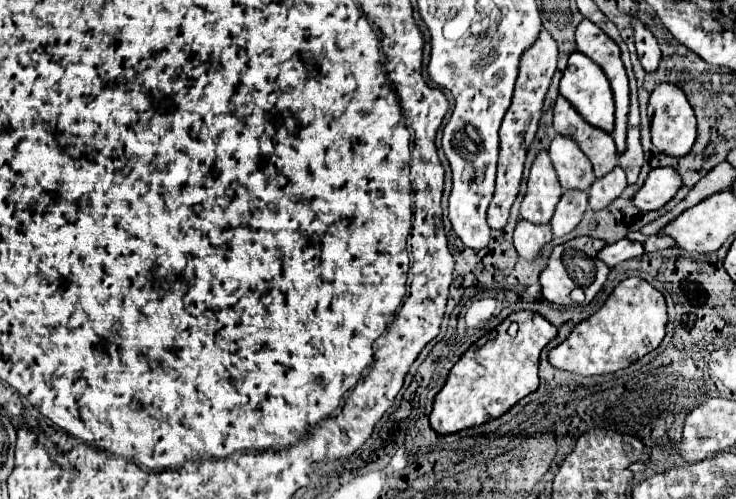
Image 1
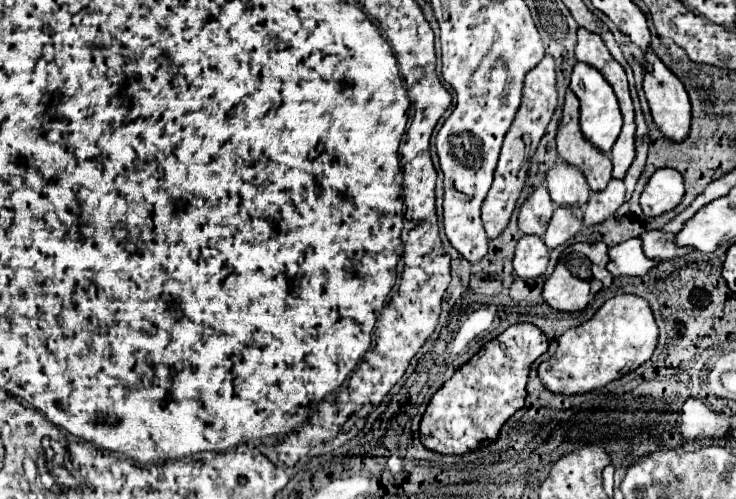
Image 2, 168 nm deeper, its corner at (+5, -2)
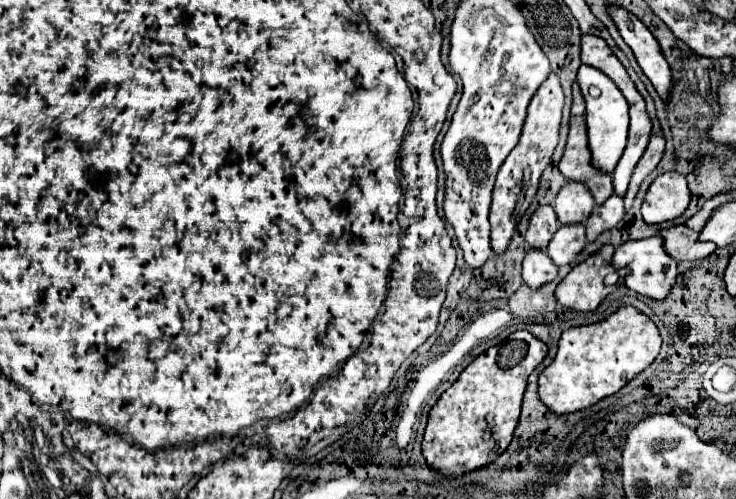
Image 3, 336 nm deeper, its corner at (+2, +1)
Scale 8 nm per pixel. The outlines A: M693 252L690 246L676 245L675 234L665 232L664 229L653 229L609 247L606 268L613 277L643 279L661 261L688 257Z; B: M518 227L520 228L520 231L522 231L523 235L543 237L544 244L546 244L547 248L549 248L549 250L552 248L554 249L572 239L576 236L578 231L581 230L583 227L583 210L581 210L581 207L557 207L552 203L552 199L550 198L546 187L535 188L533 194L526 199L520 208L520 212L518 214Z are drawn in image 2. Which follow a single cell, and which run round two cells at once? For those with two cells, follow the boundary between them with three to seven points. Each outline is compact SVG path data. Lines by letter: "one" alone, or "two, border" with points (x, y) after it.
A: two, border (639, 236), (643, 252), (648, 257), (655, 257), (661, 260)
B: two, border (556, 206), (549, 221), (543, 236)

